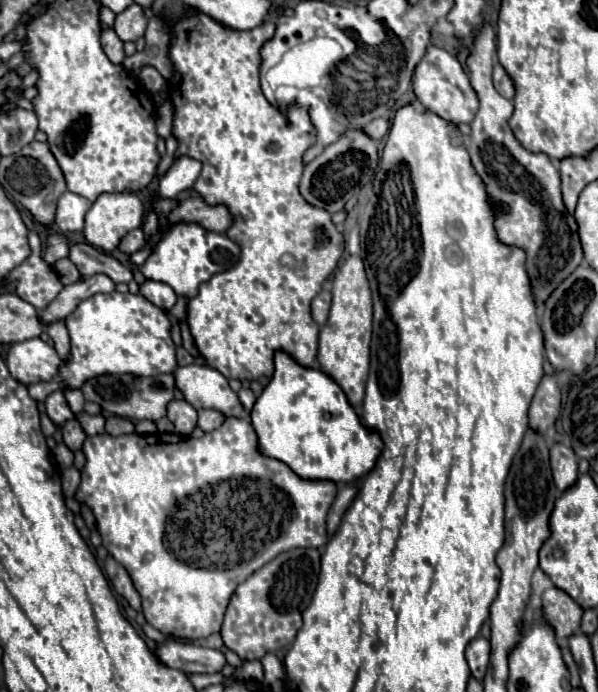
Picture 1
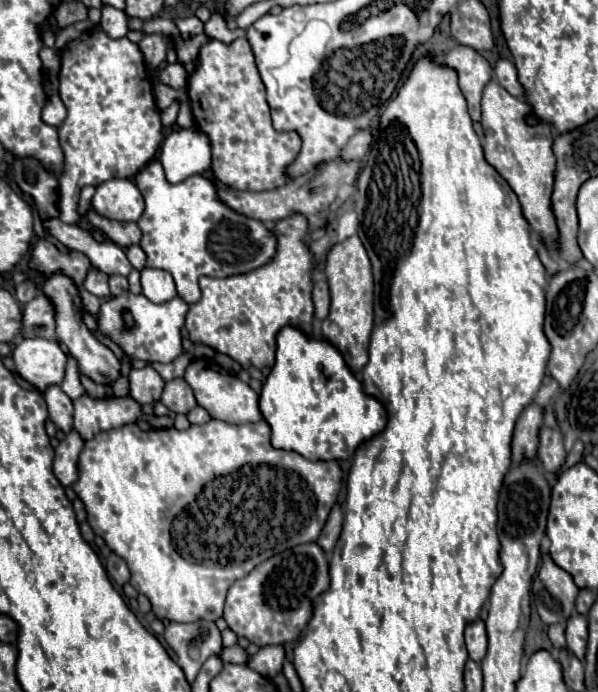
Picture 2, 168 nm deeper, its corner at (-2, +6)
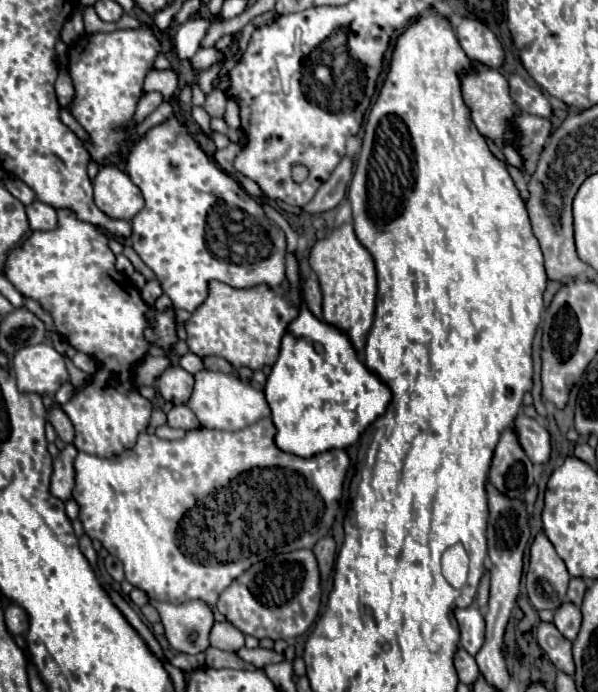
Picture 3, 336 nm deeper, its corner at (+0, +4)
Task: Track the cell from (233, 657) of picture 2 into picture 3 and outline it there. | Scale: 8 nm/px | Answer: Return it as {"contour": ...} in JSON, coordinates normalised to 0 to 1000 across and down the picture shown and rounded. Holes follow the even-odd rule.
{"contour":[[[405,935],[398,941],[398,947],[411,955],[411,958],[421,958],[428,964],[445,964],[452,958],[468,958],[475,955],[475,944],[462,944],[458,938],[411,938]]]}

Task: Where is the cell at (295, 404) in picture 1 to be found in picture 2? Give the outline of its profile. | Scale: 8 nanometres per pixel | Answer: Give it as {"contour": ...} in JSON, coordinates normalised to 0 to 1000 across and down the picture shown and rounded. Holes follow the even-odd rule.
{"contour":[[[475,473],[465,481],[462,527],[448,542],[435,568],[435,594],[455,620],[455,646],[475,652],[495,652],[518,666],[572,666],[585,663],[595,649],[619,632],[632,629],[645,617],[645,591],[635,579],[605,565],[602,551],[579,530],[562,501],[545,493],[512,487],[502,475]]]}

